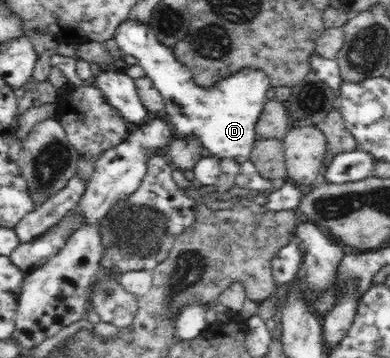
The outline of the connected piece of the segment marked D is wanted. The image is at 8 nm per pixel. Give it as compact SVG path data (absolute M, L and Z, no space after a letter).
M126 19L118 25L113 36L123 55L134 56L144 69L145 75L152 79L156 89L164 99L164 109L168 123L173 128L174 135L178 138L198 138L210 155L220 159L234 159L242 164L249 160L254 143L258 140L256 130L260 115L263 114L266 92L270 90L271 80L263 69L246 67L233 73L232 76L219 80L214 86L204 87L195 83L194 76L187 66L180 63L172 51L172 47L160 43L156 33L143 21Z

